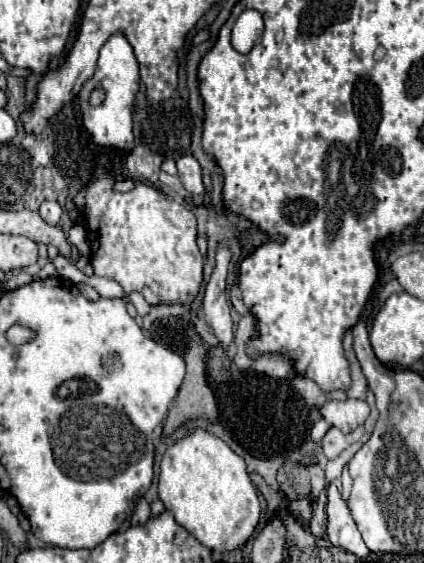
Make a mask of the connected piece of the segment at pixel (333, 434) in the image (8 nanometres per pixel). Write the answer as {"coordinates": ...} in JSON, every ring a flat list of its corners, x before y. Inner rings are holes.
{"coordinates":[[331,427,325,437,323,437,323,453,327,455,327,459,335,459,343,449,347,449,351,443,355,443,361,435,363,435,363,427,357,427,353,433,343,433,335,427]]}

